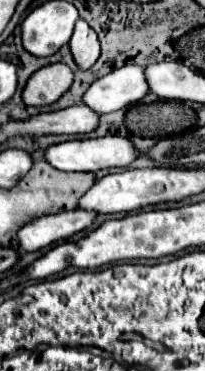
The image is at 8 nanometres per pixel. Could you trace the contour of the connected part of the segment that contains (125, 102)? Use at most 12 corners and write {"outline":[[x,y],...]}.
{"outline":[[127,65],[93,81],[81,103],[97,115],[127,109],[149,87]]}

